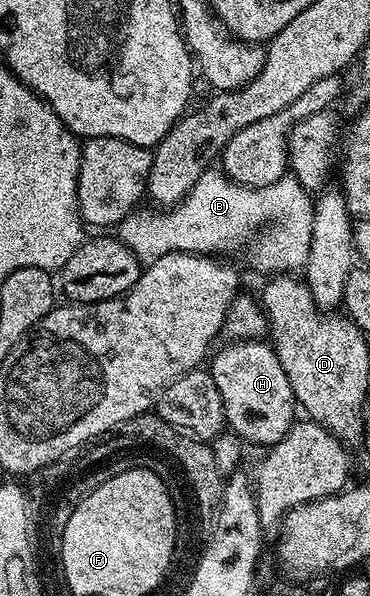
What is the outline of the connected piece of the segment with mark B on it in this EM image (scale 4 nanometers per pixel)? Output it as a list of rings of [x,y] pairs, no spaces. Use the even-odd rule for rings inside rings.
[[[215,167],[203,173],[176,205],[155,211],[159,213],[139,212],[133,211],[119,222],[117,236],[140,263],[170,253],[227,255],[223,253],[245,244],[258,229],[272,224],[251,245],[251,265],[266,275],[291,275],[306,266],[315,218],[312,194],[294,175],[284,175],[269,187],[254,189],[231,181]]]

